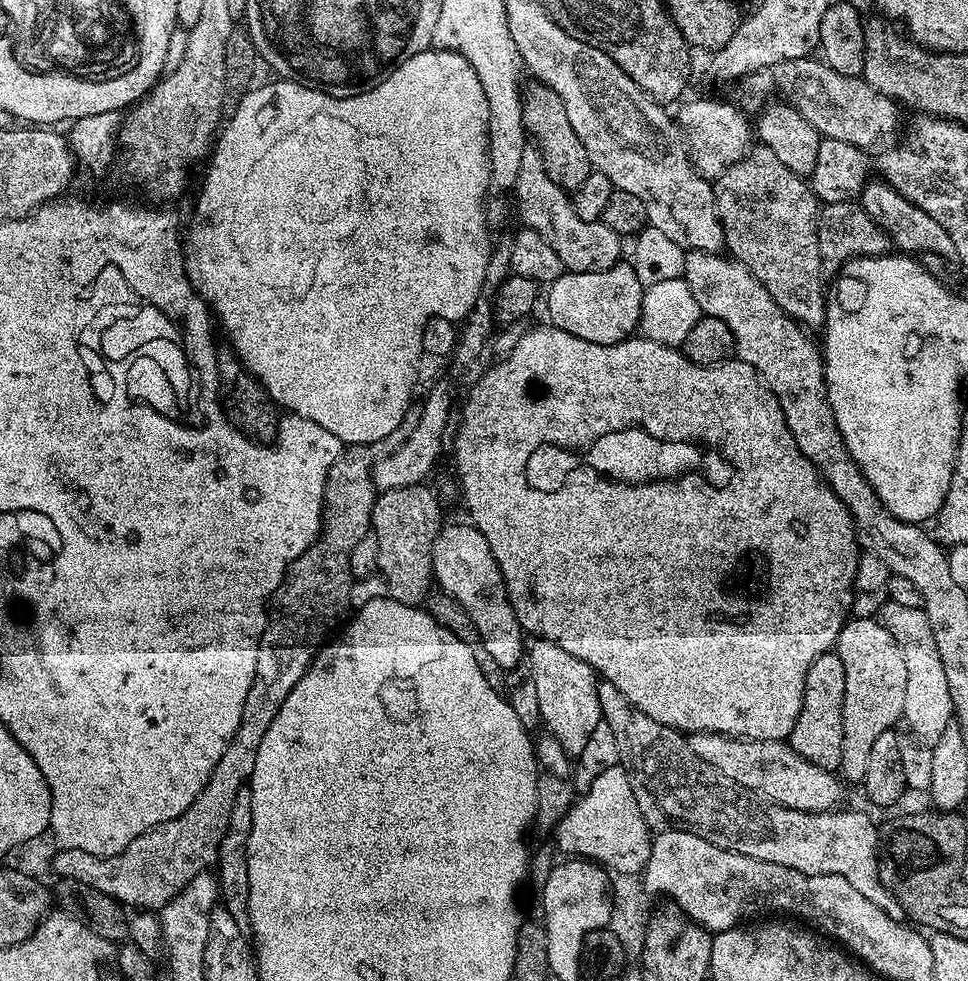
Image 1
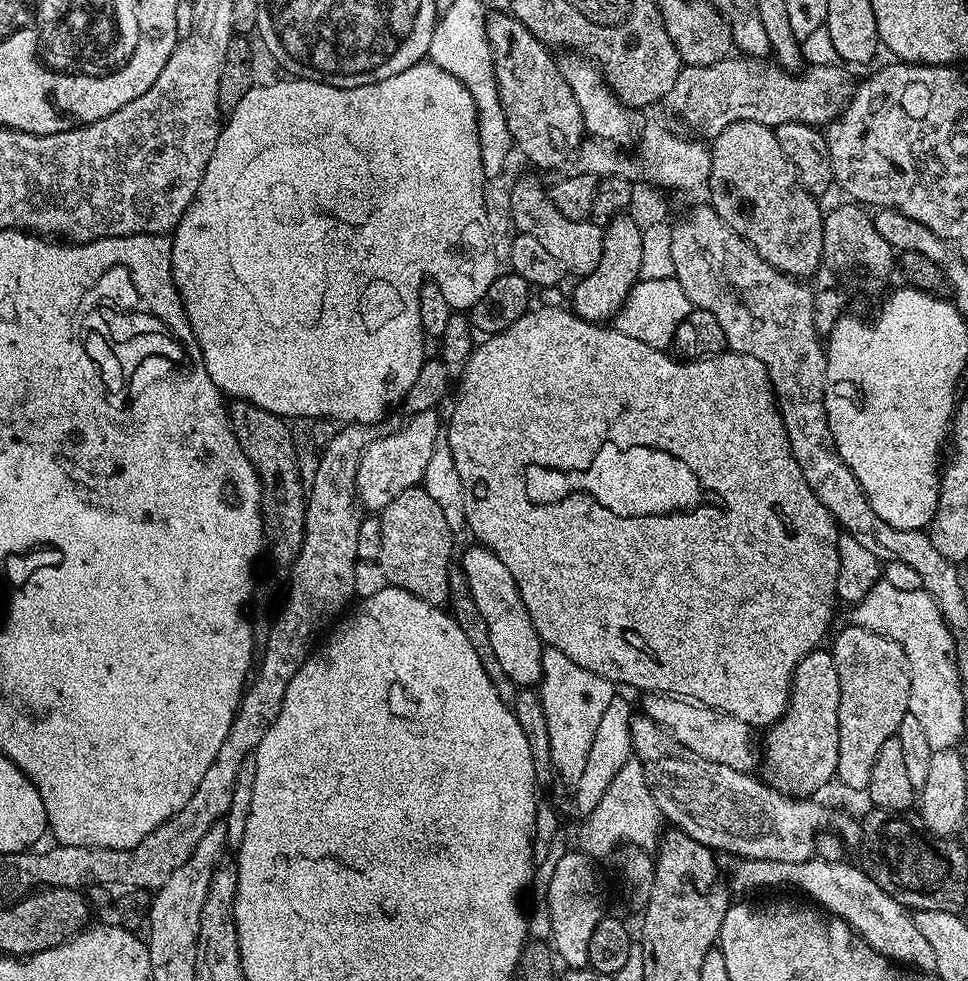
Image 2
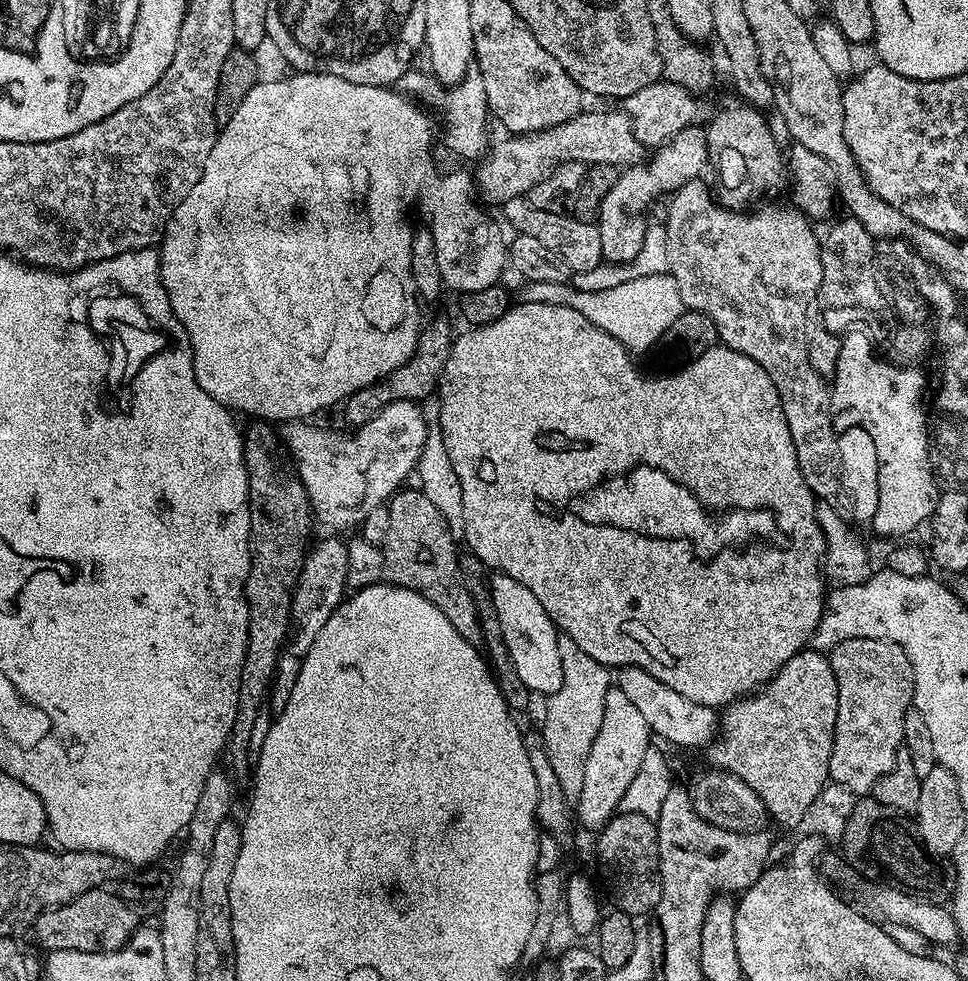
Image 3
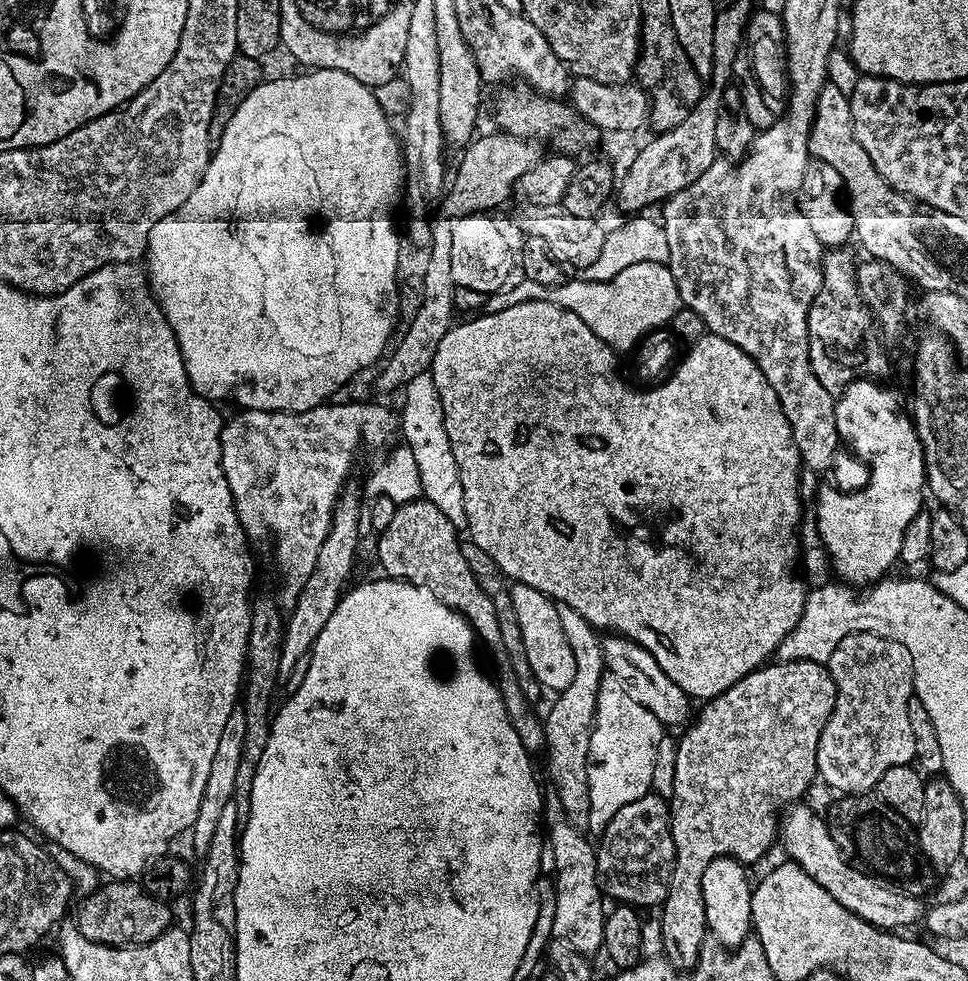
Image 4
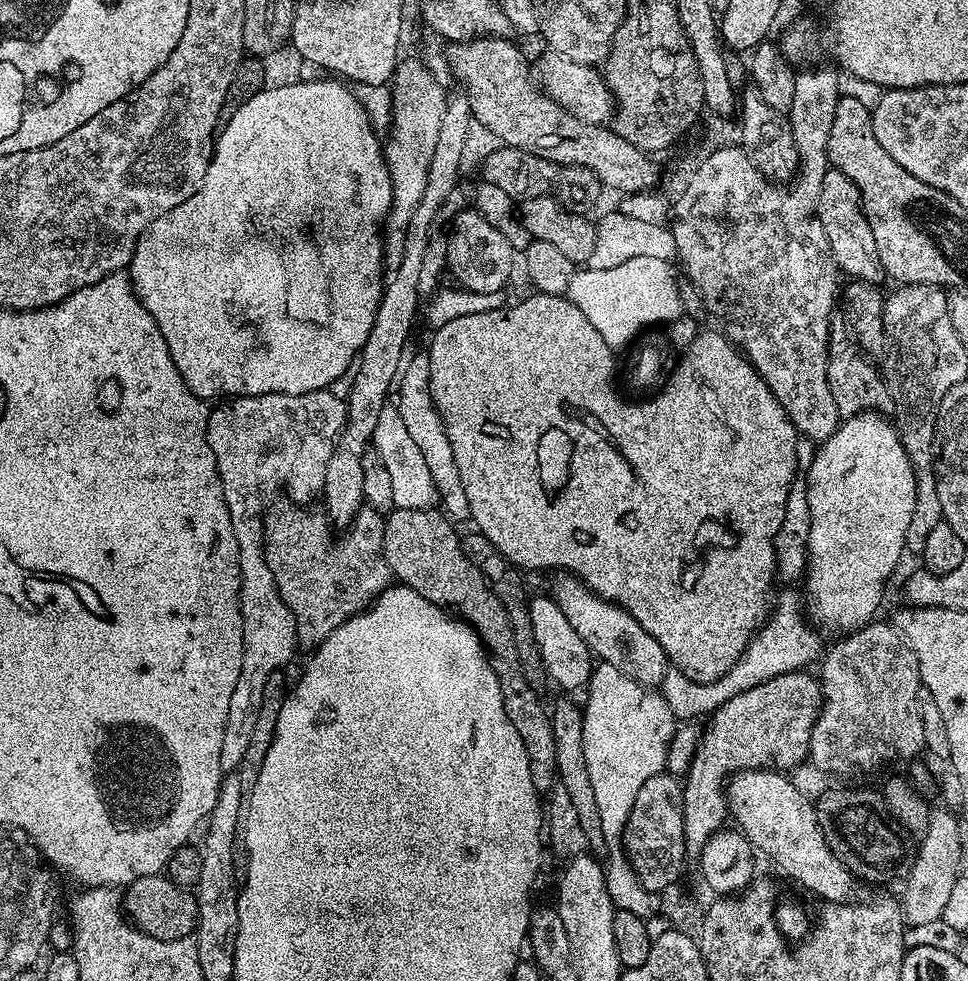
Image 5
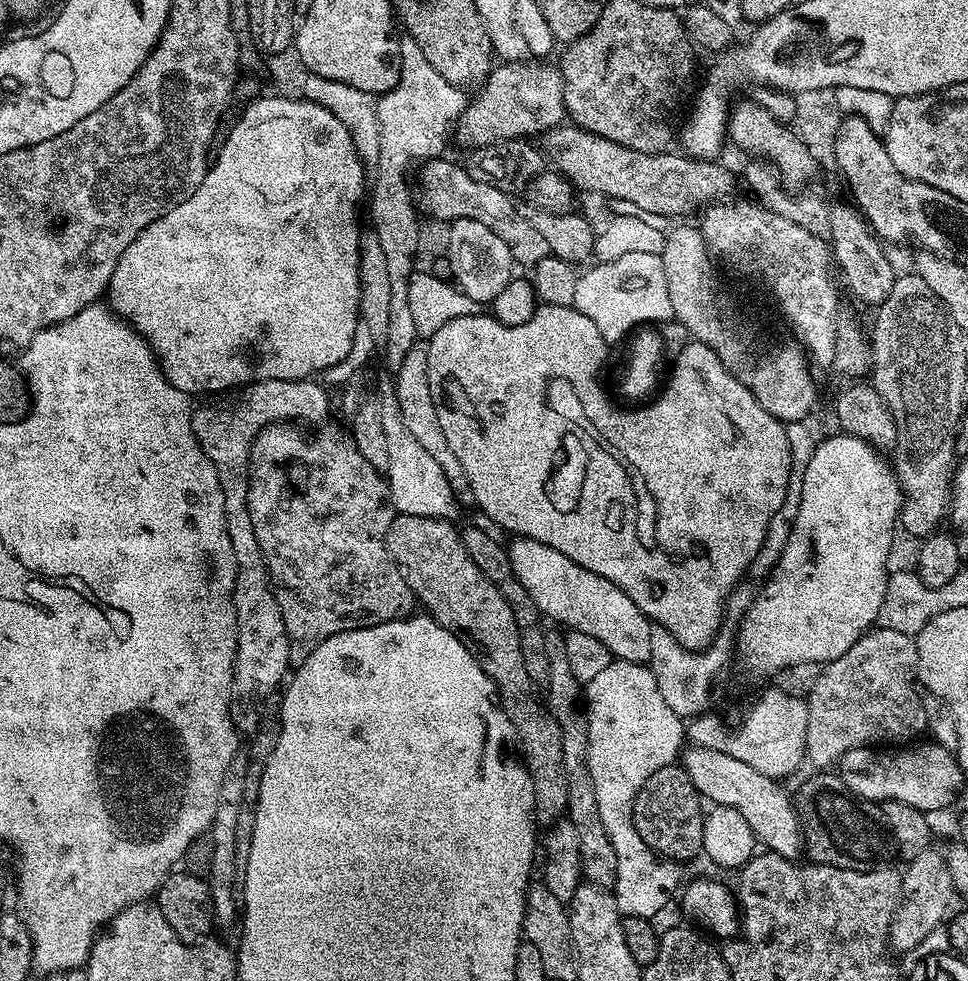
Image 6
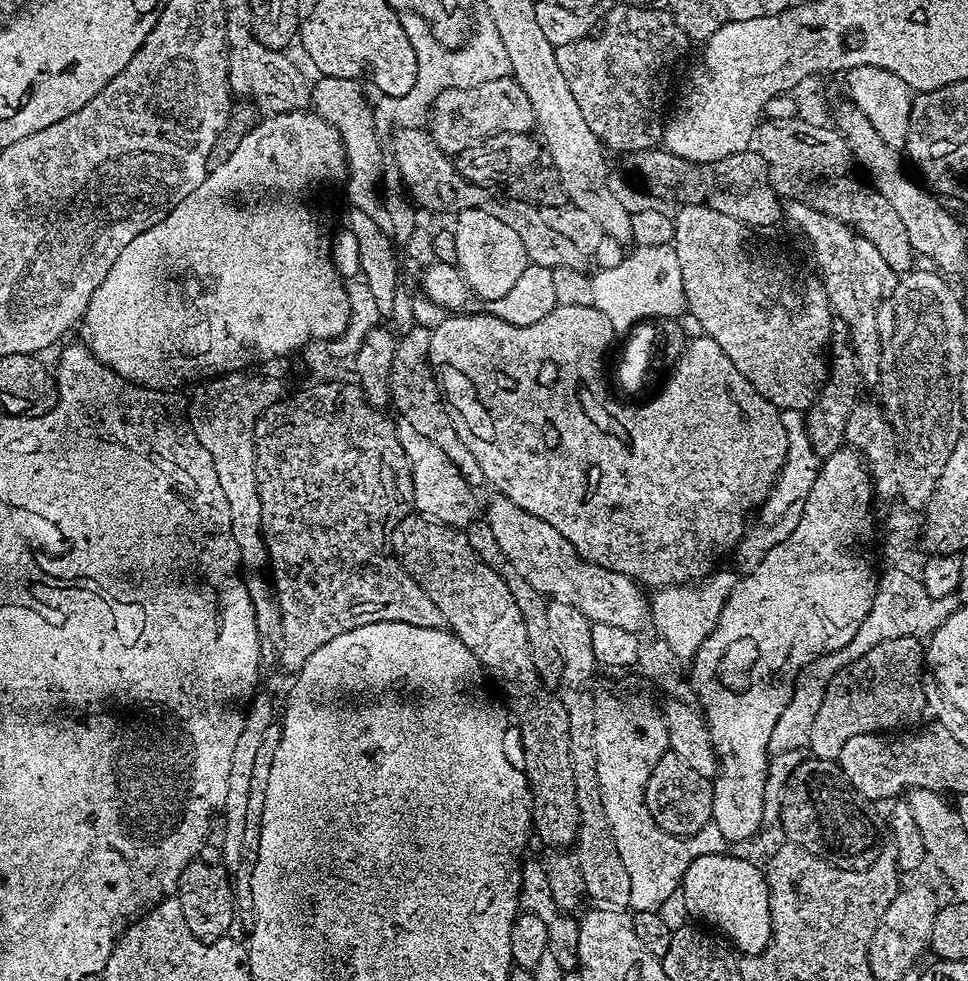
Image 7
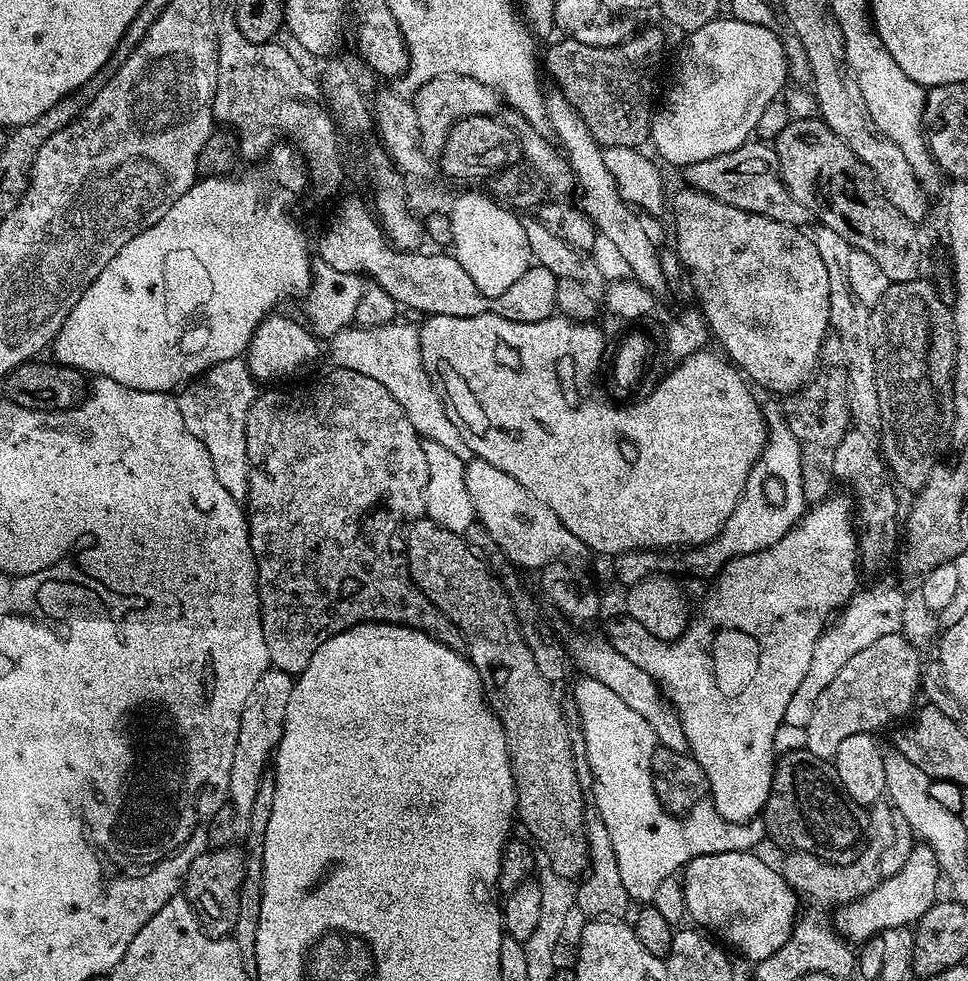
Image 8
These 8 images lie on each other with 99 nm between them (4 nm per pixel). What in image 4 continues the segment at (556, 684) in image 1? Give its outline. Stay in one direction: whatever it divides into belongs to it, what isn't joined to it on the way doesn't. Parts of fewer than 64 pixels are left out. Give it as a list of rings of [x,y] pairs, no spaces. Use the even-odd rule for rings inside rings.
[[[560,608],[562,630],[566,630],[566,642],[570,642],[570,651],[574,654],[574,682],[566,686],[564,692],[555,697],[548,717],[543,717],[544,742],[548,752],[548,772],[552,775],[558,798],[561,799],[565,818],[579,830],[587,829],[590,814],[590,786],[588,785],[588,751],[592,723],[596,717],[598,686],[606,675],[604,667],[604,649],[597,629],[588,624],[574,610]]]

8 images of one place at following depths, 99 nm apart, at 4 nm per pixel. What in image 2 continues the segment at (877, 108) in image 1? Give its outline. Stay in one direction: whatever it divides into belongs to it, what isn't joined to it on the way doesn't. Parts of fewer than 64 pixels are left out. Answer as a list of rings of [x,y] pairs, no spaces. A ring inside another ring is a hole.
[[[729,58],[722,62],[714,62],[710,66],[684,66],[681,67],[678,74],[678,82],[674,82],[674,90],[670,90],[670,94],[666,97],[666,104],[672,107],[672,112],[681,120],[684,124],[689,124],[692,128],[697,128],[699,135],[704,138],[713,138],[719,135],[720,132],[726,130],[731,123],[734,122],[758,122],[762,126],[776,129],[778,126],[782,126],[786,122],[802,122],[803,124],[810,124],[813,126],[827,126],[844,111],[844,108],[848,105],[848,99],[851,98],[854,91],[854,80],[848,77],[849,69],[844,66],[808,66],[800,71],[792,71],[787,68],[781,68],[772,62],[753,62],[748,58]]]

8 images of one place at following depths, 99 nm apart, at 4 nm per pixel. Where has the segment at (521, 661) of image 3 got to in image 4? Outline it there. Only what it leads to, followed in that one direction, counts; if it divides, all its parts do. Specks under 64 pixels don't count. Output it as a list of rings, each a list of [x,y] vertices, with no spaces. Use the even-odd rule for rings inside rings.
[[[513,583],[510,600],[517,615],[518,627],[522,634],[522,642],[526,659],[544,690],[559,694],[574,682],[574,654],[570,651],[570,642],[566,642],[566,630],[562,630],[560,608],[547,596],[543,596],[534,586]]]

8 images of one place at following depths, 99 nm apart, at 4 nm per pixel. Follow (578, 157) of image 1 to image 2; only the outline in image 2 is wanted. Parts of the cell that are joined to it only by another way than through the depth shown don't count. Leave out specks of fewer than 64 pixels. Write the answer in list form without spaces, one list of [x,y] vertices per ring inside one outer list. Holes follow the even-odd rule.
[[[507,11],[496,12],[487,17],[489,46],[492,48],[493,54],[493,70],[495,72],[496,89],[498,90],[498,98],[502,102],[502,110],[506,114],[506,124],[510,126],[510,134],[512,135],[513,145],[521,152],[526,159],[532,164],[537,164],[540,168],[560,168],[564,163],[571,161],[575,157],[582,141],[585,139],[584,119],[580,113],[578,106],[578,98],[574,96],[574,90],[570,90],[570,86],[566,82],[566,78],[560,73],[560,65],[557,59],[551,56],[549,49],[534,34],[530,34],[530,30],[526,30],[526,26],[522,26],[522,22],[518,22],[518,18],[509,14]]]

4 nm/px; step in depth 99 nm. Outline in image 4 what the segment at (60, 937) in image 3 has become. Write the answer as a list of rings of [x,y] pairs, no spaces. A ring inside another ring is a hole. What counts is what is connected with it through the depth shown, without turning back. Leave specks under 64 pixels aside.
[[[116,878],[104,883],[81,899],[84,901],[81,902],[74,920],[75,927],[81,929],[95,944],[111,944],[113,948],[149,944],[173,927],[172,912],[168,909],[171,907],[165,901],[145,892],[139,883],[128,878]]]

